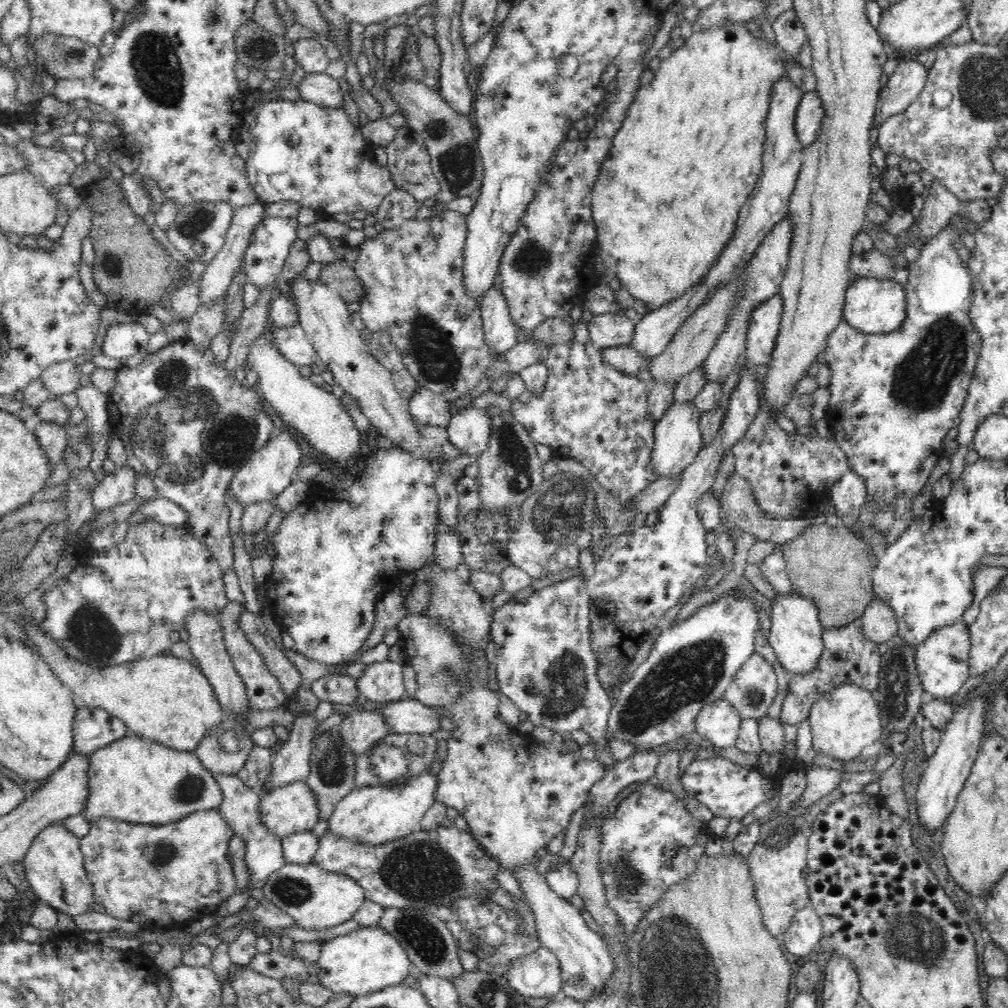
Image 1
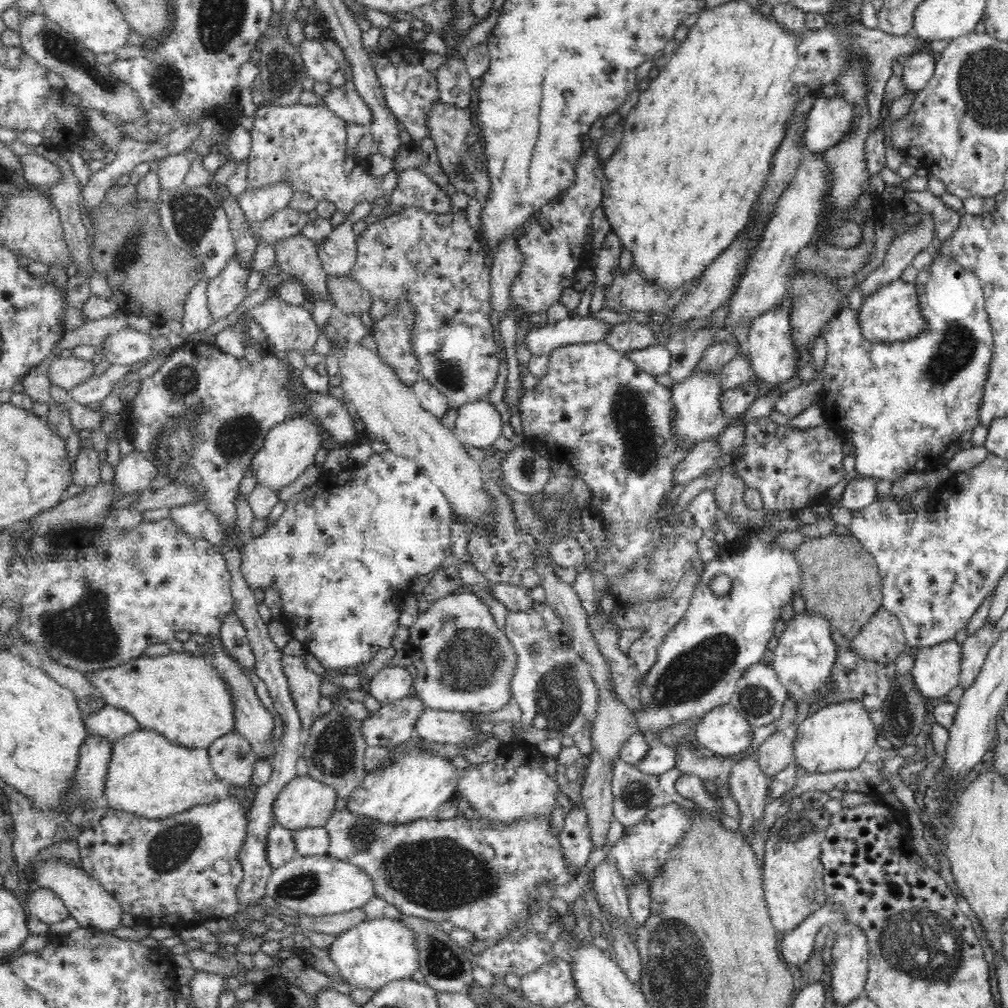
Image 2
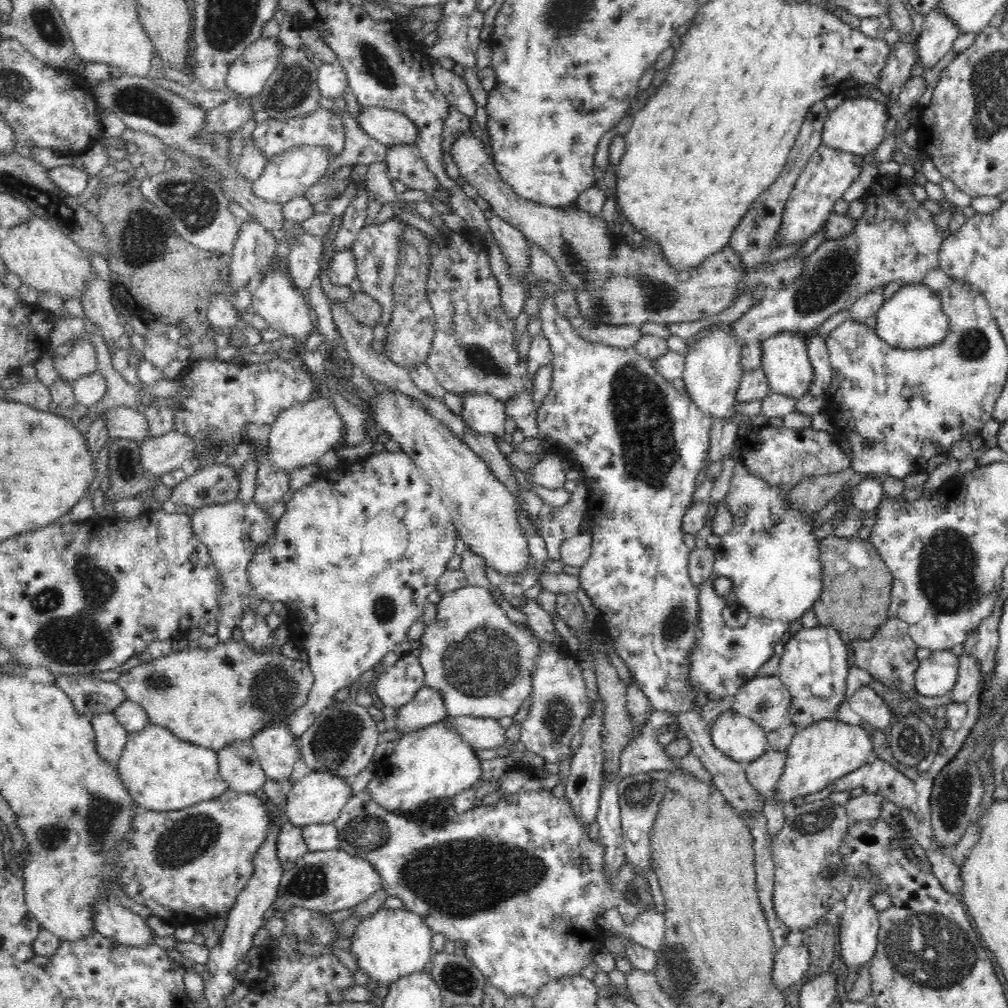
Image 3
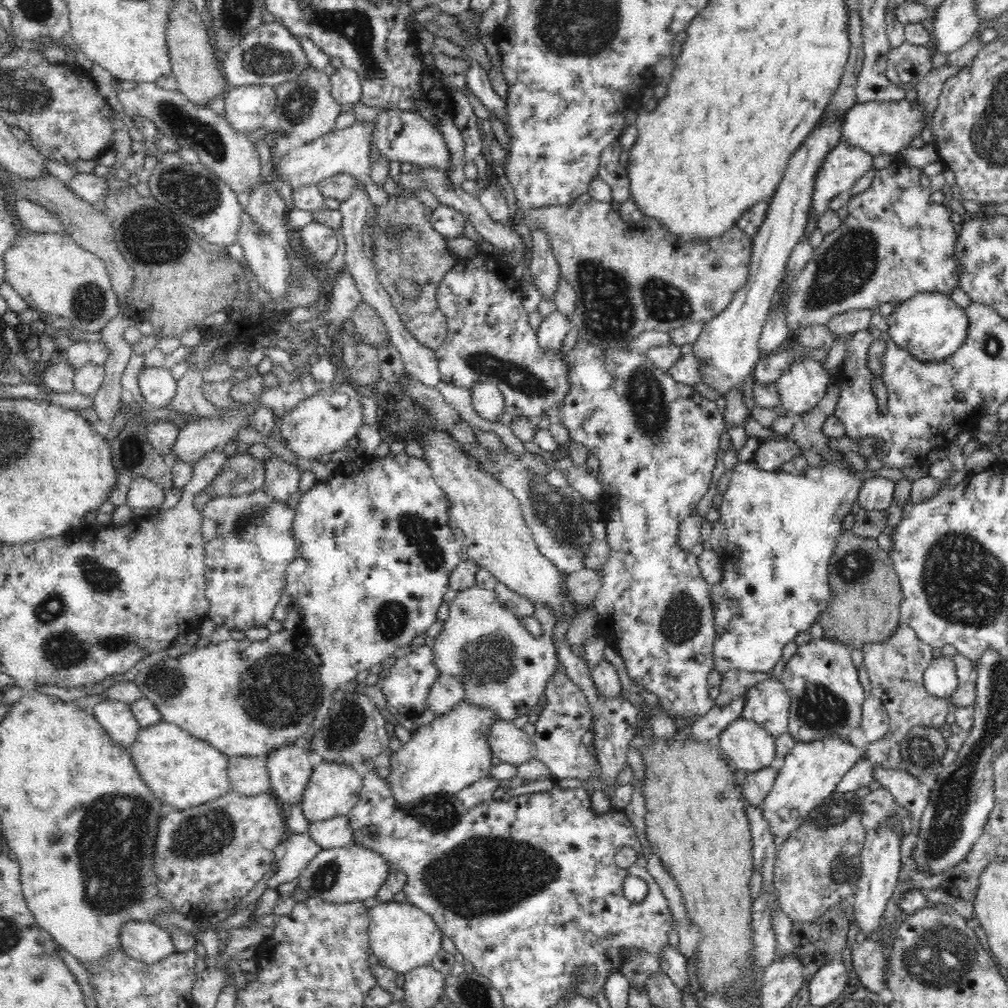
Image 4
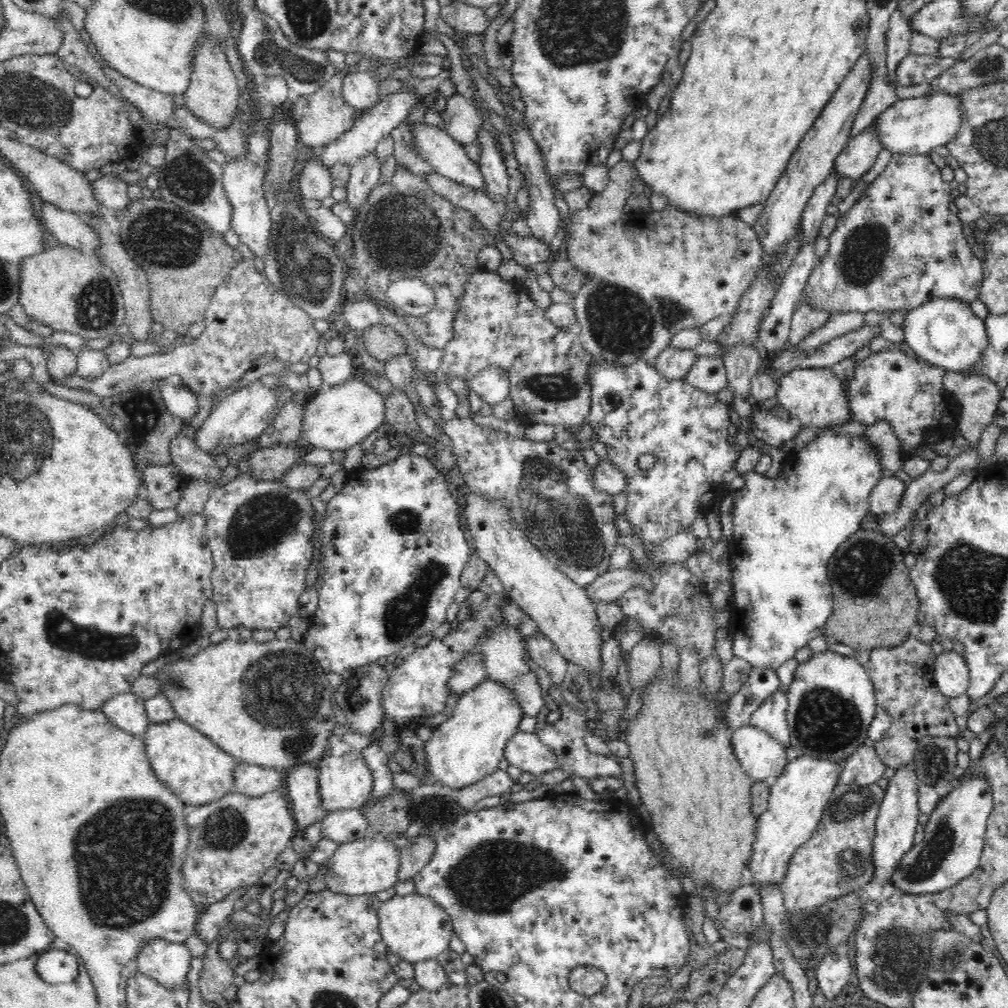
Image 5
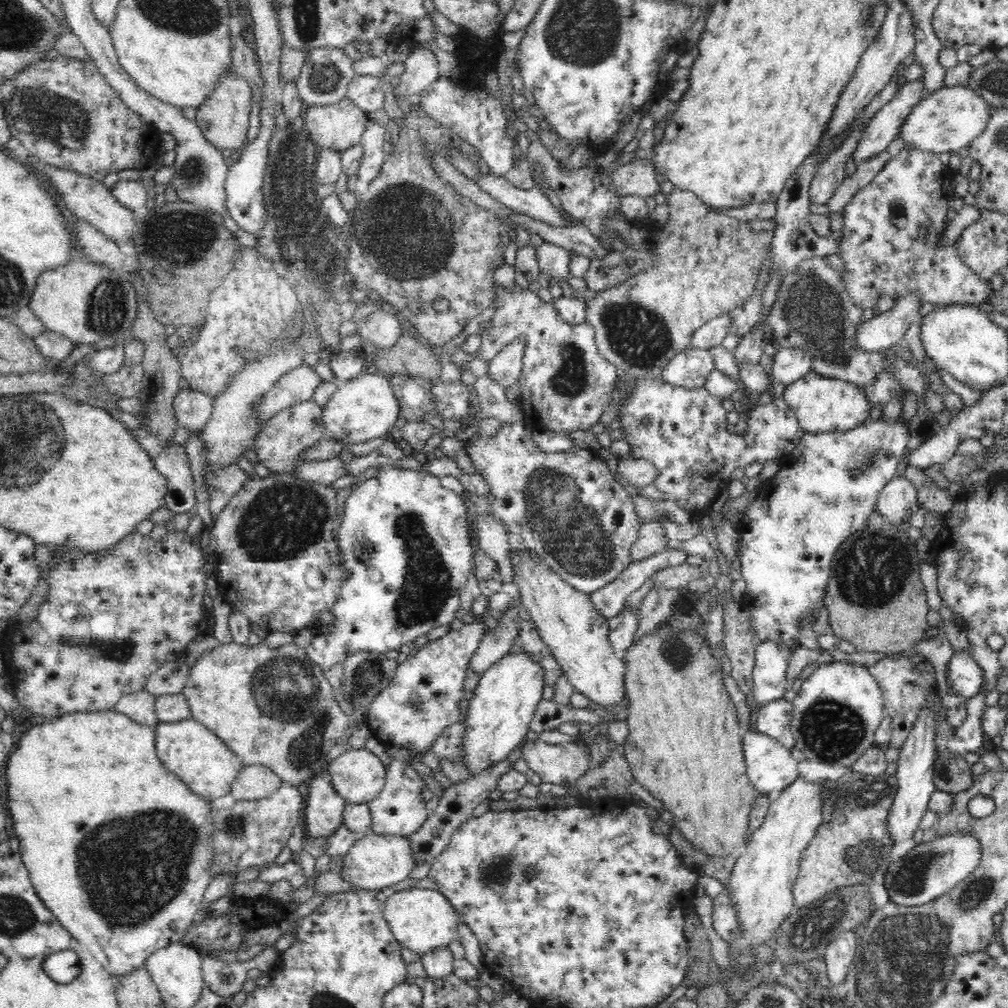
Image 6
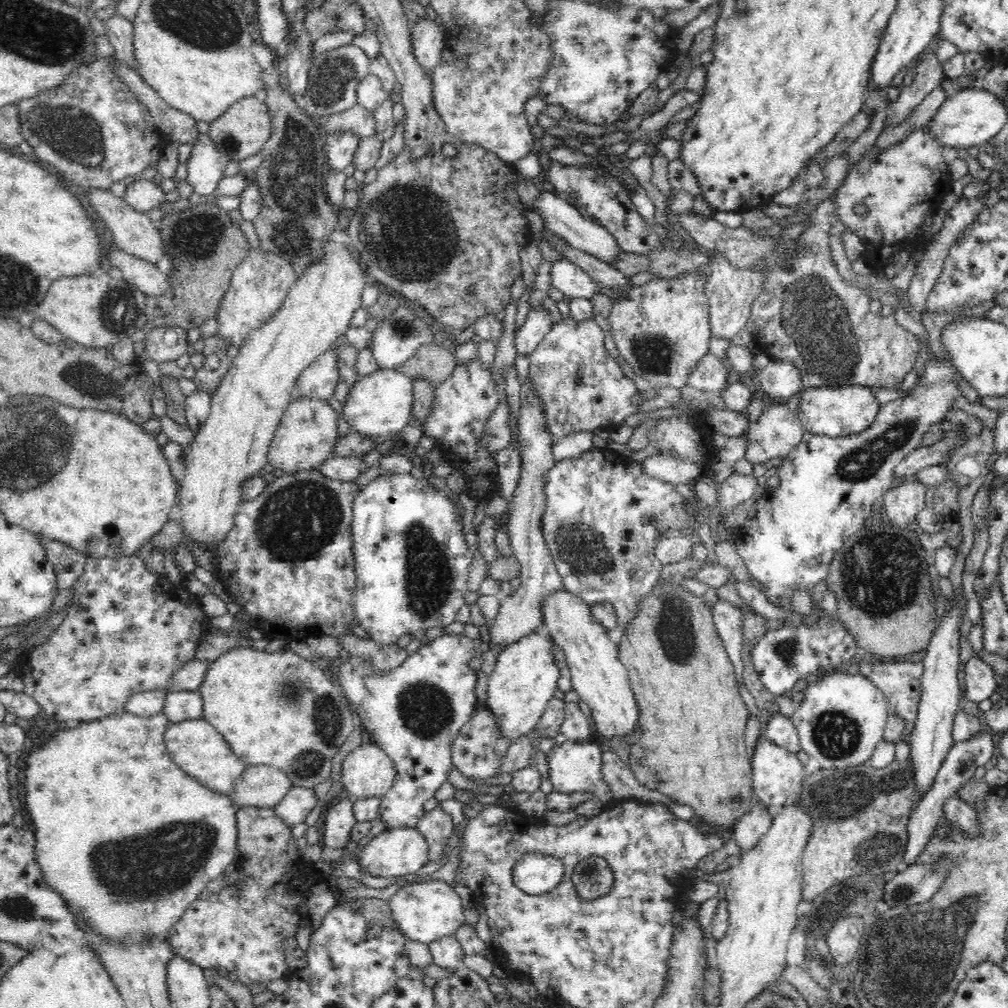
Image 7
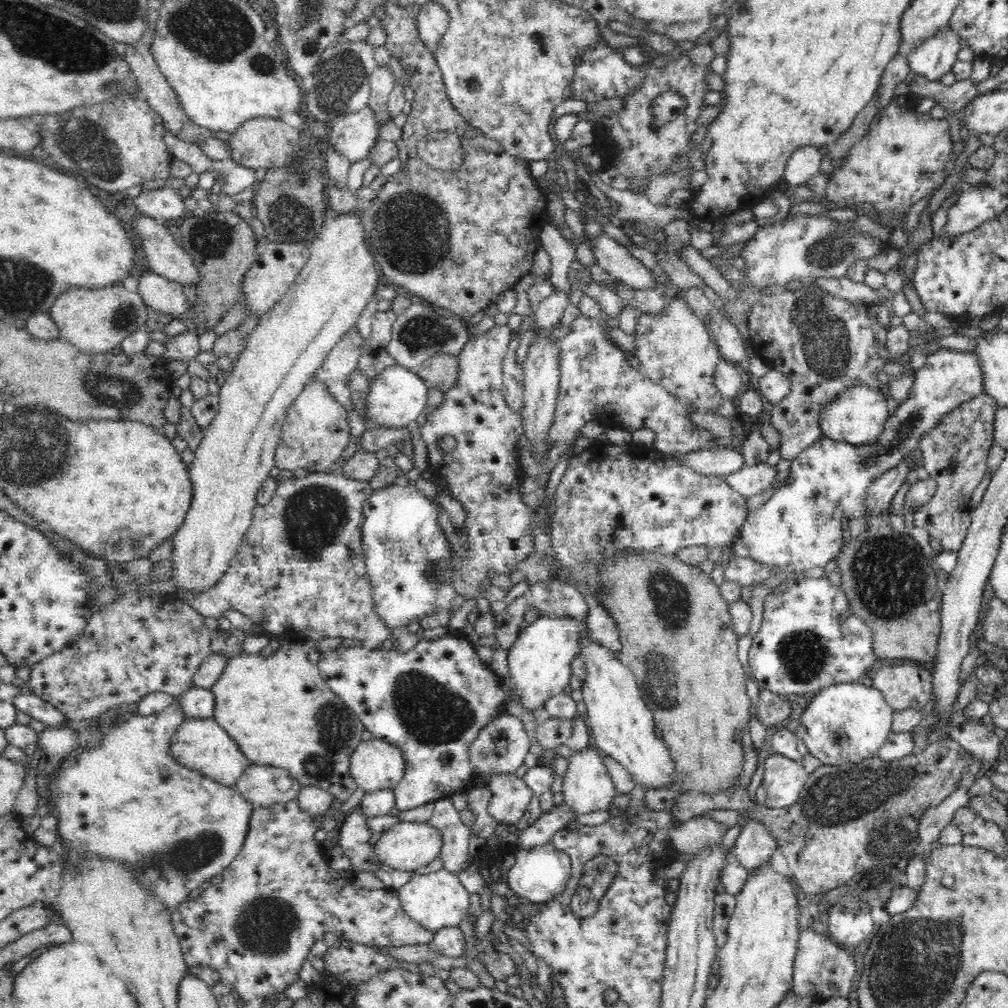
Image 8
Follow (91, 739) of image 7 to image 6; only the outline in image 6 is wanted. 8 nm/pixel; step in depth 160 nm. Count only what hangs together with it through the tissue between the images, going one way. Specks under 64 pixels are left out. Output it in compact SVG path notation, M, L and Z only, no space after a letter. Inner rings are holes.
M100 711L99 713L76 713L68 714L64 717L56 717L48 719L43 724L36 724L31 726L20 738L14 752L10 754L8 763L6 764L5 776L7 778L8 785L8 809L10 810L11 818L13 820L13 828L16 836L20 838L20 852L22 853L22 858L26 867L28 867L29 877L32 884L37 890L37 894L42 898L42 901L52 910L60 922L64 924L64 927L68 931L72 932L74 938L82 945L88 945L92 953L96 955L100 963L108 969L112 977L117 978L118 974L123 972L131 971L137 966L144 965L147 958L154 954L157 950L166 948L172 944L180 942L181 938L186 934L187 928L194 922L197 913L200 909L200 904L202 898L204 898L204 893L208 884L212 882L215 870L215 859L218 851L215 849L215 834L217 832L216 822L214 818L214 811L212 811L212 802L208 798L201 798L195 792L192 792L190 788L182 781L176 774L172 773L162 760L159 758L159 754L156 753L156 725L148 726L144 723L139 723L133 721L132 718L128 717L127 714L119 713L114 711Z

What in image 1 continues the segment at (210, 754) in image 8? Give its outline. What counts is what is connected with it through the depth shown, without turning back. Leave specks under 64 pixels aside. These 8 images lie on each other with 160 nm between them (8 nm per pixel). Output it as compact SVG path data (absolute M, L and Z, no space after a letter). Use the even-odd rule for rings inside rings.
M128 734L90 754L88 762L88 799L83 815L91 823L101 818L121 819L128 823L169 824L197 811L216 810L223 795L213 774L203 767L196 753L177 751L152 739Z

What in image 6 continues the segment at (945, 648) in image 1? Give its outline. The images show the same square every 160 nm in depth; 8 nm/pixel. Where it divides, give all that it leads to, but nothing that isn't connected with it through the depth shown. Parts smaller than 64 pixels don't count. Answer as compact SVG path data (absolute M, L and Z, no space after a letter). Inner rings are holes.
M969 650L954 651L948 662L948 691L966 698L986 692L986 673Z

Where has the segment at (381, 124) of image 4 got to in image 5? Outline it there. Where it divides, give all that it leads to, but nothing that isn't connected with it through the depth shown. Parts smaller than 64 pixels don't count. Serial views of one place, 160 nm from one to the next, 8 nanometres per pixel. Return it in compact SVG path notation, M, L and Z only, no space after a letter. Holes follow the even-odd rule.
M410 120L410 123L420 153L436 167L438 173L458 184L488 193L479 163L468 157L462 143L458 143L448 132L424 121L414 123Z

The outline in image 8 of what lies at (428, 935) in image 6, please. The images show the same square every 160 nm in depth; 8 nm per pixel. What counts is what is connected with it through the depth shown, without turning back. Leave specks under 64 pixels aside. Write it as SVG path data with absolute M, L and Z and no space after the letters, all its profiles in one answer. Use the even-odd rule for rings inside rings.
M441 868L427 874L416 874L397 891L401 904L410 917L436 932L445 926L456 926L464 920L470 908L470 892L460 882L460 878L450 870Z

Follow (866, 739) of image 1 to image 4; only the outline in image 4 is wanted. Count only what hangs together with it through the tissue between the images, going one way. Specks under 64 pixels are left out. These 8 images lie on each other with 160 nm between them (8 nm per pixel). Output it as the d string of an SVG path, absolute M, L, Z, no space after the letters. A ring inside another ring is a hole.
M824 738L823 741L795 742L791 754L787 754L783 766L777 771L774 786L761 806L764 821L775 843L784 844L795 836L808 814L822 805L835 791L842 778L854 767L866 750L839 738Z

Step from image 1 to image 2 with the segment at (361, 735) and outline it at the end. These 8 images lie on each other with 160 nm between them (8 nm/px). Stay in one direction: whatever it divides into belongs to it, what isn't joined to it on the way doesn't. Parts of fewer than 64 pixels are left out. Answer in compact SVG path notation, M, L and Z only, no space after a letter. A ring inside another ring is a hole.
M418 696L404 697L380 708L360 720L360 731L368 746L390 747L406 742L414 732L414 722L426 705Z

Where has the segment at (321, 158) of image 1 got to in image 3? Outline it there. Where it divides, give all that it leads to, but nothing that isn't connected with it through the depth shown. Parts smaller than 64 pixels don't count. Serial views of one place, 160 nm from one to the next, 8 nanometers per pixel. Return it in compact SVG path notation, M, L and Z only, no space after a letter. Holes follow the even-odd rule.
M320 108L316 114L310 114L306 118L292 118L292 120L276 120L269 118L257 124L251 136L255 147L269 159L285 150L294 147L310 145L325 146L338 156L344 148L344 124L338 114L334 114L330 109Z

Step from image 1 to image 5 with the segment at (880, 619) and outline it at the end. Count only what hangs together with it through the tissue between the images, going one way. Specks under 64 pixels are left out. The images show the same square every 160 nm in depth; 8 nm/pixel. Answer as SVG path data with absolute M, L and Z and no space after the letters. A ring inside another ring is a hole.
M920 625L911 628L910 637L900 646L874 648L869 656L868 675L876 689L878 706L891 716L891 727L882 740L875 742L874 748L887 767L902 768L914 759L918 742L926 736L957 738L960 736L956 715L934 680L936 655L930 642L918 638Z

